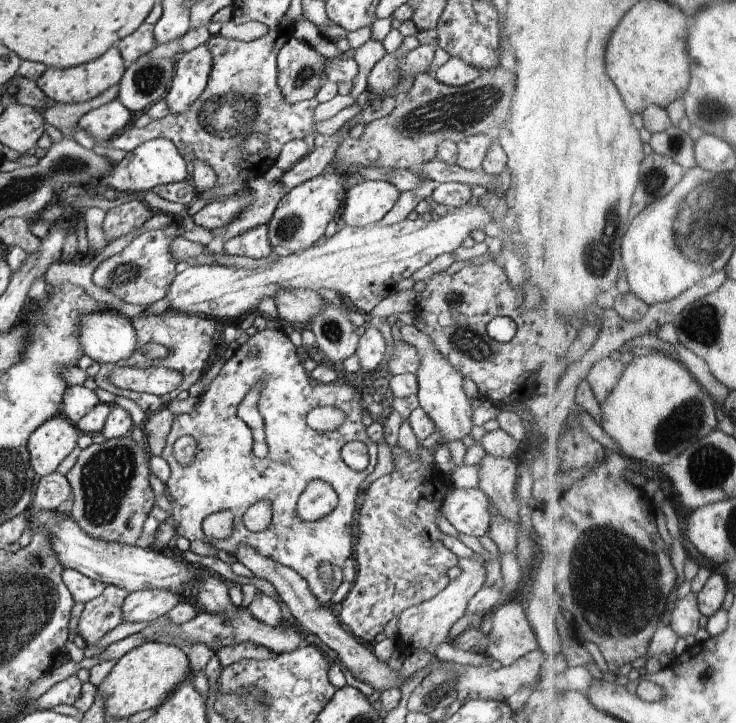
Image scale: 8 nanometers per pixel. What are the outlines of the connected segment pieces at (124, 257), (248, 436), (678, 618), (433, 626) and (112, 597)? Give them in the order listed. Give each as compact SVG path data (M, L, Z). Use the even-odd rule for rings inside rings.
M176 219L166 230L150 230L134 238L122 252L104 260L94 270L94 284L106 288L125 303L150 307L154 302L162 300L177 276L178 260L172 255L171 243L180 235L182 228L182 223Z
M262 330L262 332L257 332L254 334L254 336L250 337L248 342L246 342L244 345L239 346L238 352L231 358L226 360L224 367L222 368L220 374L214 378L213 382L210 385L210 390L203 394L200 397L200 404L198 404L198 408L194 410L194 412L190 412L189 414L182 414L177 416L175 419L175 422L172 426L171 432L168 434L167 437L167 444L165 445L165 448L163 449L161 458L165 460L165 462L169 465L170 468L170 477L165 484L165 490L167 496L170 498L170 500L173 502L173 508L171 509L170 513L172 515L172 520L176 522L177 524L177 533L180 535L180 537L185 537L190 542L192 541L204 541L207 542L207 544L210 544L216 551L219 550L225 550L227 552L230 552L234 554L236 552L236 548L238 546L242 546L242 544L250 546L251 548L254 548L256 552L258 552L260 555L263 555L264 557L272 558L276 563L282 564L283 566L286 566L287 568L292 568L297 574L300 574L304 580L307 581L307 584L309 585L309 590L312 592L312 595L316 598L316 601L320 605L324 606L330 606L330 602L332 599L332 596L334 595L335 591L338 589L338 587L343 583L343 568L345 566L346 560L348 558L351 558L352 556L352 548L354 548L354 536L352 536L352 526L354 526L354 514L356 514L356 509L360 508L360 499L362 498L362 491L360 491L360 484L364 482L366 477L371 474L376 465L377 465L377 449L380 448L379 445L372 442L370 438L367 436L366 433L366 427L362 424L362 418L365 413L364 410L364 403L362 402L362 390L359 390L358 392L355 390L355 388L347 386L346 384L342 383L340 380L329 383L329 384L321 384L318 382L312 382L312 378L310 378L310 375L307 373L307 371L304 369L303 366L304 362L300 362L297 356L297 348L292 344L290 341L289 336L284 334L281 330ZM258 382L262 383L262 390L260 390L260 398L258 398L258 410L260 411L260 414L264 418L264 433L266 434L266 443L268 443L269 447L269 454L266 456L266 458L257 458L254 456L253 452L253 434L252 430L247 426L246 423L244 423L240 418L237 416L237 408L238 405L241 403L241 400L243 397L258 384ZM317 407L336 407L338 408L343 414L344 414L344 421L342 424L340 424L339 428L336 428L334 431L314 431L310 426L307 424L307 415ZM189 435L192 436L196 440L198 451L196 452L196 457L194 458L194 462L190 464L189 466L180 466L178 462L175 460L175 457L173 456L173 447L176 443L176 440L178 438L181 438L182 436ZM349 441L361 441L368 447L368 454L370 455L370 465L366 468L366 470L362 472L356 472L352 470L352 468L349 468L342 460L341 458L341 448L344 444L346 444ZM313 481L321 481L324 483L329 483L330 486L332 486L332 489L337 493L337 496L339 497L338 505L336 506L335 510L332 510L331 514L328 514L325 518L322 518L321 520L315 521L315 522L305 522L300 521L297 518L297 515L295 514L295 507L298 503L300 494L308 487L308 484ZM260 500L268 500L271 502L272 507L272 517L271 522L268 528L266 528L264 531L257 531L257 532L249 532L243 524L242 518L244 515L244 512L250 507L253 506L256 502L259 502ZM223 511L230 511L233 514L233 532L225 539L214 539L214 540L208 540L208 538L204 535L203 529L202 529L202 522L208 517L211 516L213 513L220 513ZM322 564L328 564L333 571L332 576L332 582L330 584L325 584L322 581L321 573L320 573L320 566Z
M693 589L688 596L678 601L672 613L673 628L689 640L702 628L708 629L711 622L711 618L701 610L699 594L700 590Z
M477 554L463 563L459 563L462 572L455 580L450 580L447 588L441 591L430 602L412 606L404 610L398 616L400 627L399 636L410 645L411 649L427 650L434 653L438 644L449 640L449 632L452 626L467 614L470 600L479 592L487 579L487 571L484 556Z
M107 586L93 600L85 604L76 632L86 644L94 645L122 621L122 606L129 593L116 586Z

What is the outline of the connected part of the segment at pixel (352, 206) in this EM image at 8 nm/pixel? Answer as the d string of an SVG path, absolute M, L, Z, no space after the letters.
M385 180L365 181L346 189L342 204L342 220L351 228L368 227L384 221L399 200L400 192Z

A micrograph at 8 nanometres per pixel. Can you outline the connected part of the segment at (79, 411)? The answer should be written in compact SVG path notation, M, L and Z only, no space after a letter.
M83 385L68 387L63 397L61 414L72 425L76 425L99 403L100 400L95 392Z

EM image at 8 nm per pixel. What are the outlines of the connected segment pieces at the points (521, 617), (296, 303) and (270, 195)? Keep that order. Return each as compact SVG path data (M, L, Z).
M508 601L489 616L492 618L492 630L485 638L484 656L508 667L520 657L539 650L525 610L519 603Z
M287 289L275 298L279 318L286 322L311 322L325 308L318 292L305 289Z
M262 175L247 181L250 185L251 202L226 227L212 230L213 236L222 240L232 239L249 229L267 225L272 219L279 201L287 194L280 182L267 182Z

